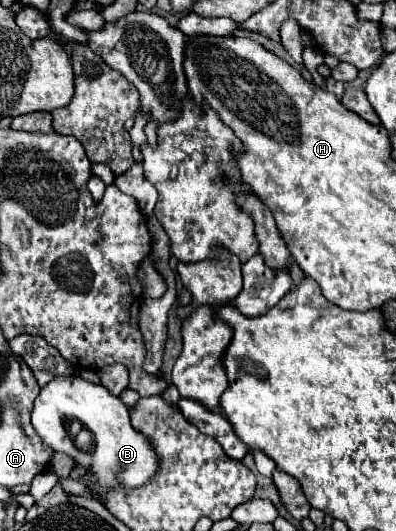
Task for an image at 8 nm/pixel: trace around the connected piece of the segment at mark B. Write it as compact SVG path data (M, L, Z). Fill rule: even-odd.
M71 374L67 378L53 378L49 382L49 386L41 388L41 392L35 400L31 424L33 424L35 432L39 434L39 438L49 448L53 448L55 452L67 454L69 458L75 460L77 466L87 468L87 474L93 476L97 486L103 490L111 490L113 486L137 488L137 486L151 482L157 476L159 458L157 458L157 452L153 450L153 444L149 442L149 438L145 438L145 434L137 432L131 426L129 408L117 396L109 394L109 390L105 390L105 386L101 386L101 384L91 384L75 374Z

